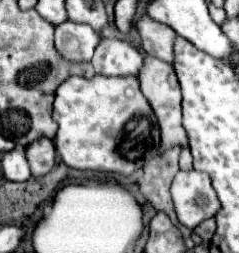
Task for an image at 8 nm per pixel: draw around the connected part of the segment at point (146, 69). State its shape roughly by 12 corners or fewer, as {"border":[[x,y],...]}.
{"border":[[147,56],[141,92],[161,128],[163,152],[187,146],[175,70]]}

